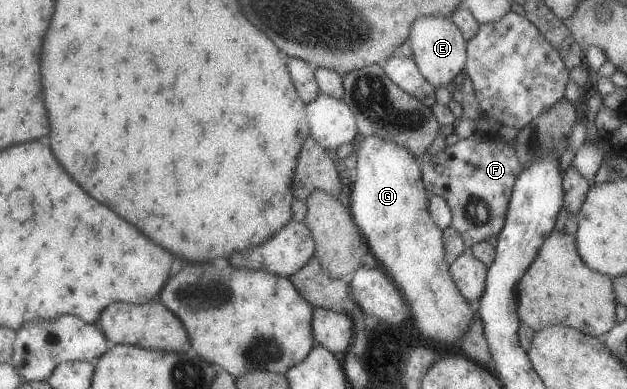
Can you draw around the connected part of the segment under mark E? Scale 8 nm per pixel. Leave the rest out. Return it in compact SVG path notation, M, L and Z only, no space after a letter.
M421 16L414 21L410 29L410 38L407 41L413 51L413 59L419 71L435 89L455 83L457 75L464 73L467 59L468 41L451 18L441 16Z

